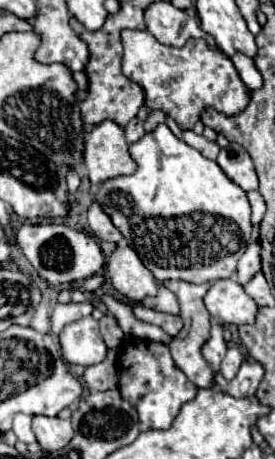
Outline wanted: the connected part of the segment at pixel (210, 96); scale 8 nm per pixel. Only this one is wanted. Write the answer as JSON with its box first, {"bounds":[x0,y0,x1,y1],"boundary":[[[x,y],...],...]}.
{"bounds":[122,31,248,131],"boundary":[[[122,31],[124,59],[122,71],[136,81],[146,93],[146,107],[160,109],[172,117],[182,131],[192,129],[200,119],[204,107],[212,105],[224,115],[236,115],[248,105],[248,89],[240,81],[234,65],[220,51],[208,49],[204,39],[190,39],[184,47],[168,47],[160,43],[150,31]]]}

